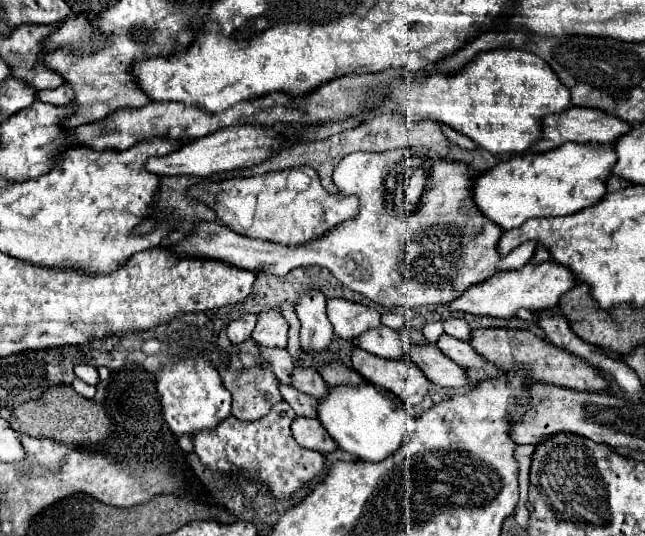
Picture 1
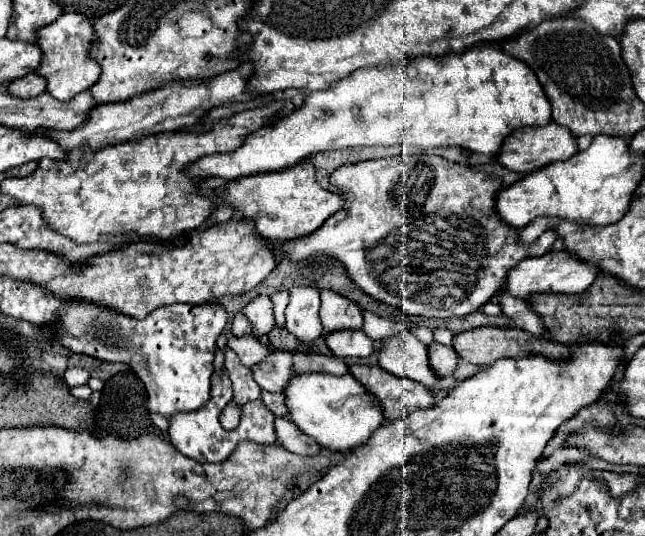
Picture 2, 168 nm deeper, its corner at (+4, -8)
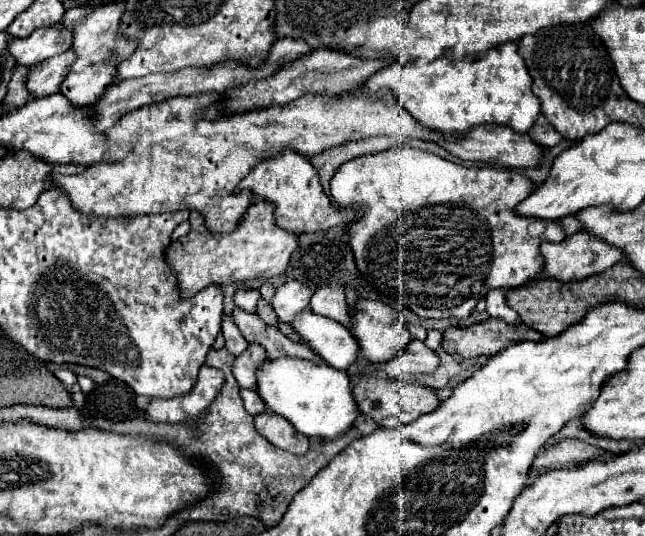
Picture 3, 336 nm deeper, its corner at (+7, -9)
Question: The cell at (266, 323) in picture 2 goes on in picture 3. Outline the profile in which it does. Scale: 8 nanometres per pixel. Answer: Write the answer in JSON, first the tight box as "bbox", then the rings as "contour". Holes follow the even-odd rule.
{"bbox":[233,289,259,313],"contour":[[[237,289],[233,295],[233,303],[249,313],[257,309],[257,299],[259,299],[259,289]]]}

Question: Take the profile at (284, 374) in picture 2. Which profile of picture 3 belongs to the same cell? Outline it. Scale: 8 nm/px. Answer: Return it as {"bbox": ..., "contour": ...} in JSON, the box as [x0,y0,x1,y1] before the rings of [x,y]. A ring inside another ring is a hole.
{"bbox":[233,343,265,389],"contour":[[[249,343],[247,351],[237,355],[233,361],[233,377],[237,379],[239,387],[255,389],[255,371],[261,361],[265,361],[265,349],[259,343]]]}

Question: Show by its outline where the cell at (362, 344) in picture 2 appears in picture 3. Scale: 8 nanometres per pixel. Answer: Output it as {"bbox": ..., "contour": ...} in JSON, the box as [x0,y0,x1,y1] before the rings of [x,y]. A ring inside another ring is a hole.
{"bbox":[291,309,359,371],"contour":[[[311,309],[301,311],[291,327],[327,365],[335,369],[345,371],[359,357],[359,345],[351,331],[333,319],[315,315]]]}

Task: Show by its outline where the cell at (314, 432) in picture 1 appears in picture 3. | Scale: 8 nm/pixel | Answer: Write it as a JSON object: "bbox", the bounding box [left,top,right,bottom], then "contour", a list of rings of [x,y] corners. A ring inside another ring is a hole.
{"bbox":[255,413,309,455],"contour":[[[277,413],[255,415],[255,425],[257,425],[259,435],[279,449],[291,451],[295,455],[305,455],[309,449],[309,439],[297,433],[297,429]]]}

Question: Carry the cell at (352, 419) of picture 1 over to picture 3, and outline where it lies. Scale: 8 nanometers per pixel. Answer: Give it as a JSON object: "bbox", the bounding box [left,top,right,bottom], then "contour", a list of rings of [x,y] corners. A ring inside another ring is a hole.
{"bbox":[257,359,357,439],"contour":[[[265,359],[257,367],[257,389],[259,397],[265,401],[267,409],[285,417],[299,433],[307,437],[321,437],[321,439],[335,439],[345,433],[357,419],[357,403],[349,389],[349,377],[345,371],[335,371],[329,365],[317,365],[313,361],[303,359]]]}

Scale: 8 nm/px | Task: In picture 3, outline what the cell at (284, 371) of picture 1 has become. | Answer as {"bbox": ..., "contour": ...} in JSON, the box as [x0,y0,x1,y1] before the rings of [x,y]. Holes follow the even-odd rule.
{"bbox":[221,315,247,355],"contour":[[[223,315],[221,331],[223,331],[225,341],[227,341],[225,349],[227,349],[231,355],[239,355],[239,353],[243,353],[243,351],[247,349],[247,341],[245,341],[245,337],[239,333],[239,329],[237,329],[237,325],[233,323],[231,315]]]}

